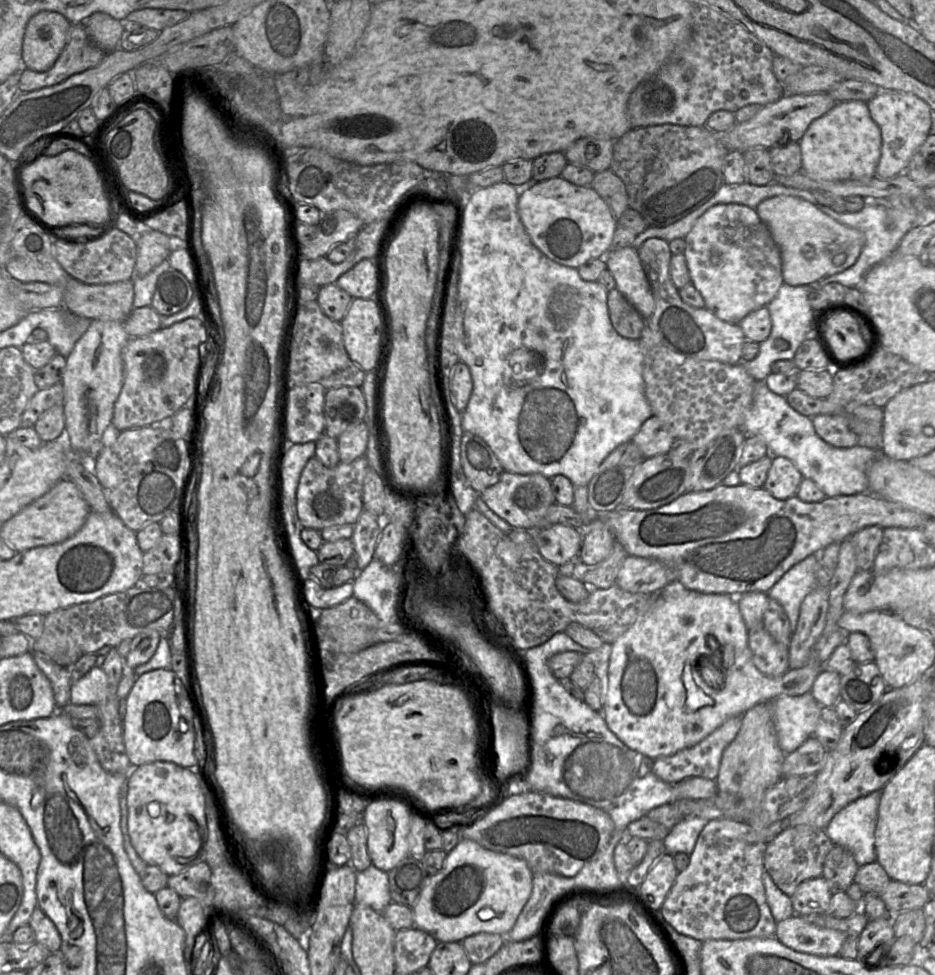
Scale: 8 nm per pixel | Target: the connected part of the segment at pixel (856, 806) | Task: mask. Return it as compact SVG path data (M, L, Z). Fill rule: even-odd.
M874 791L848 804L824 829L835 845L851 852L859 867L876 861L875 830L881 793Z

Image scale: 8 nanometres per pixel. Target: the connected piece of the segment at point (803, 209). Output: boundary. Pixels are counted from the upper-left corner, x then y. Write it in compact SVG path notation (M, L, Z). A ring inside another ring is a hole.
M796 196L767 198L755 210L780 249L783 282L790 286L807 285L846 270L857 261L865 244L861 231L837 222Z

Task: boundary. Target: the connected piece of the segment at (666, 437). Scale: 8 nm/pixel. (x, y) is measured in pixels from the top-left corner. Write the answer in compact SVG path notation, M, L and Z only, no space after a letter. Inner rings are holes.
M656 416L647 419L632 438L644 458L667 454L674 440L666 425Z

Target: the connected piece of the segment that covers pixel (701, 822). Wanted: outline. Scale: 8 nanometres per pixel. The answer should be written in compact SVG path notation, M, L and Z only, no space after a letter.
M686 816L681 819L662 840L666 853L671 855L685 853L690 856L699 834L709 820L701 816Z

